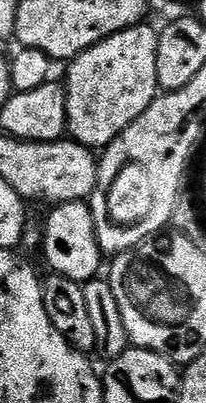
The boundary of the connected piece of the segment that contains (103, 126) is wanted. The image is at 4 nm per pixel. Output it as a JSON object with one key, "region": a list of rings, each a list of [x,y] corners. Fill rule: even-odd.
{"region":[[[139,25],[129,27],[112,37],[102,39],[92,49],[69,60],[64,78],[66,88],[66,125],[69,138],[76,143],[83,143],[91,149],[104,149],[116,136],[124,133],[148,105],[157,99],[160,88],[156,81],[156,49],[158,48],[158,31],[155,28]]]}

